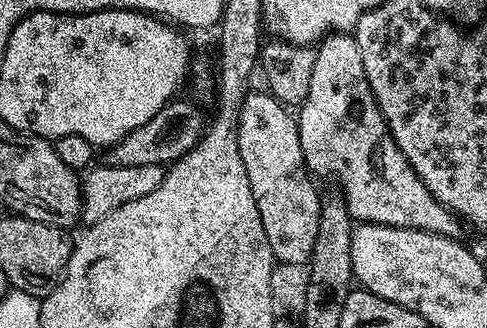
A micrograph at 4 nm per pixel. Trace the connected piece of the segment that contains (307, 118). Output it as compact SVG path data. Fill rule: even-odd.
M335 32L320 41L315 48L315 70L311 70L311 86L307 86L307 98L296 113L299 142L303 146L305 167L314 177L326 176L337 180L336 187L345 197L345 205L354 221L362 224L382 224L392 228L423 230L440 236L460 237L463 221L447 206L443 206L423 186L419 174L407 162L399 150L379 106L371 86L367 82L367 70L363 70L363 57L359 55L356 35Z

